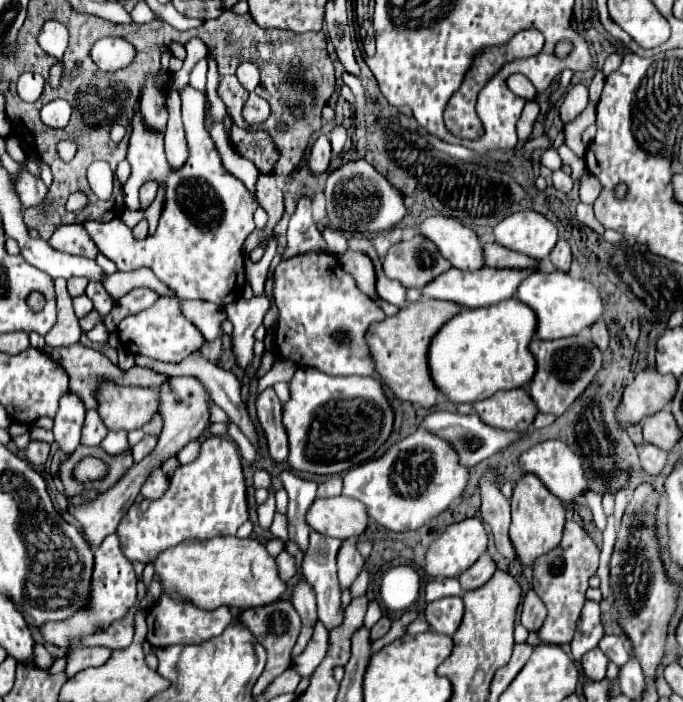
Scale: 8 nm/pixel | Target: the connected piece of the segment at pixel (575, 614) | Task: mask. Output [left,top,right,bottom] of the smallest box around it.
[532,520,600,646]

